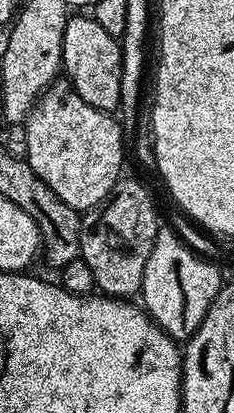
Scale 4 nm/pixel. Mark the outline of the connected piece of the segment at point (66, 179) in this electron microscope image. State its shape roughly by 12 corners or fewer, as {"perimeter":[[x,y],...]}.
{"perimeter":[[68,79],[39,97],[23,156],[84,214],[122,179],[122,125]]}

